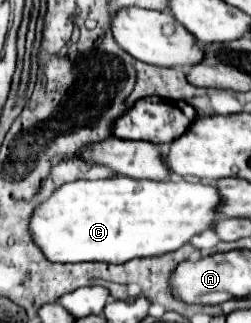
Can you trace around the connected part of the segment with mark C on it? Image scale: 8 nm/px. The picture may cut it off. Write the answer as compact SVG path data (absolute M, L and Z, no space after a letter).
M117 177L109 181L75 181L59 187L33 215L31 233L39 249L49 261L79 263L103 261L125 263L135 257L155 257L181 249L191 237L213 229L219 219L221 195L215 185L189 183L189 181L139 181L131 177Z

